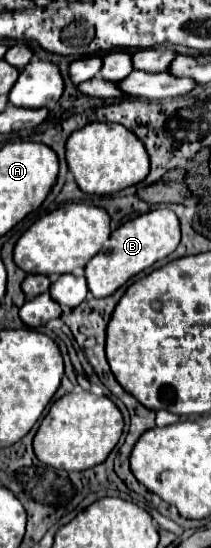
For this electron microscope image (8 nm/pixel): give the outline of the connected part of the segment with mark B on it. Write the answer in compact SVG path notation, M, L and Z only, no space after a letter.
M168 207L153 209L149 213L143 213L135 219L124 222L119 229L111 233L109 243L105 243L105 247L85 267L85 277L91 295L109 297L131 277L171 255L177 249L179 241L181 241L179 219Z

